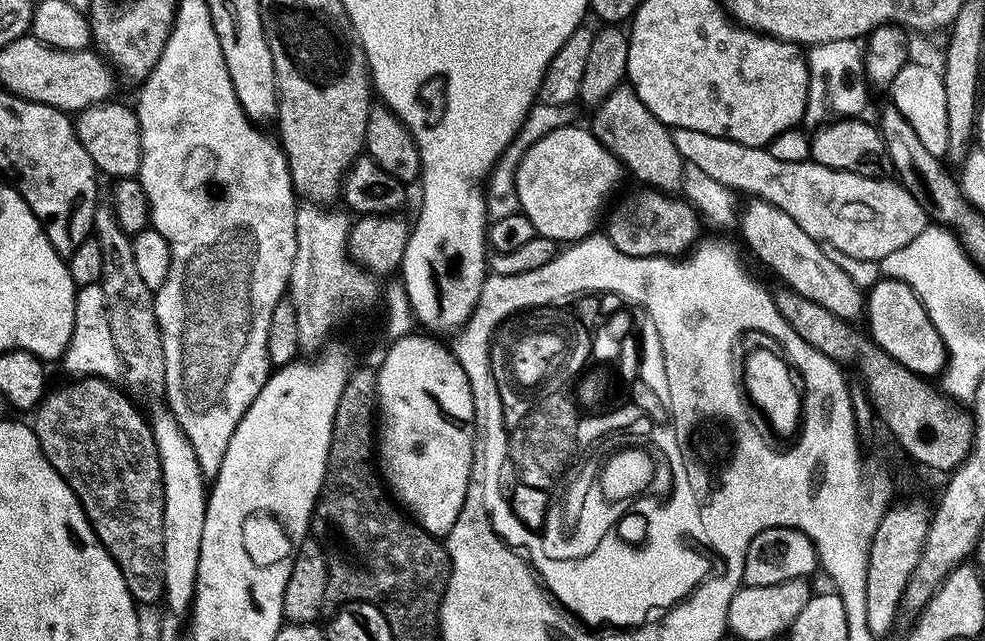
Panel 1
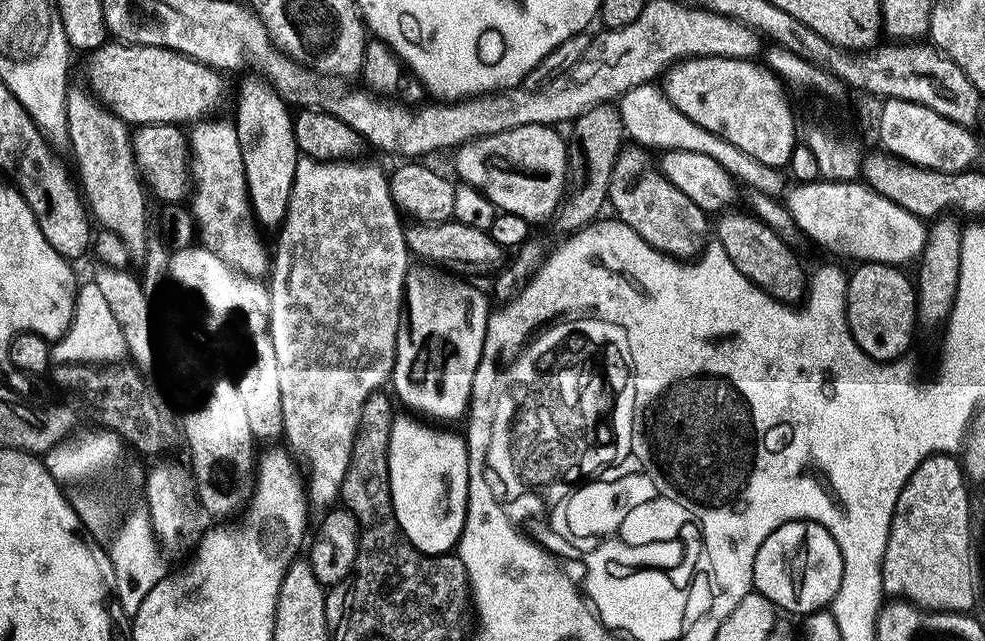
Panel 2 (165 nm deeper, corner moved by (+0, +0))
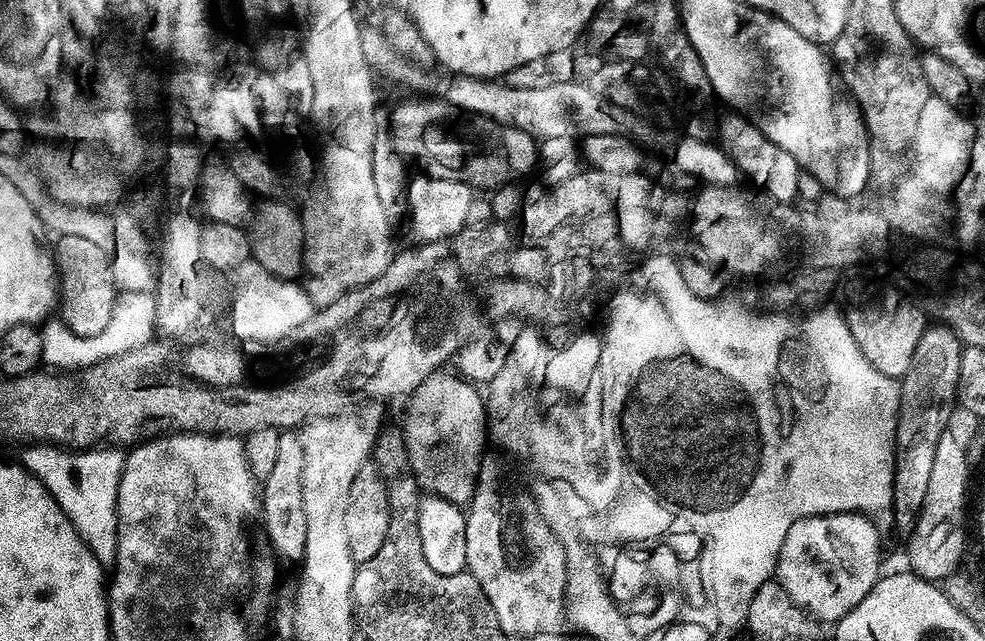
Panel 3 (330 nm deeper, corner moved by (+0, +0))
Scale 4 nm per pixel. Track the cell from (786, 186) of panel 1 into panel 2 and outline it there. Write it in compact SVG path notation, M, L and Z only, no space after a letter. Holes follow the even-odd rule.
M655 83L643 84L632 87L619 99L617 108L623 120L625 135L634 140L639 147L656 148L655 150L672 151L674 149L692 150L695 153L709 155L714 158L735 181L743 185L756 188L768 195L776 196L780 190L783 191L782 175L777 169L766 167L748 154L743 154L736 146L732 146L717 135L711 134L708 130L702 129L690 118L686 118L664 96L663 89ZM650 147L650 148L649 148ZM742 181L742 182L741 182Z

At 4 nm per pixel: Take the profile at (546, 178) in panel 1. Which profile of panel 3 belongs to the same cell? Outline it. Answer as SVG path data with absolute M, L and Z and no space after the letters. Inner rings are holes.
M435 98L414 99L410 104L402 104L393 110L390 131L398 154L402 154L409 165L417 164L423 175L439 180L457 180L473 190L495 190L511 185L512 176L524 176L535 166L538 144L525 132L496 124L485 116L454 114L451 106Z

